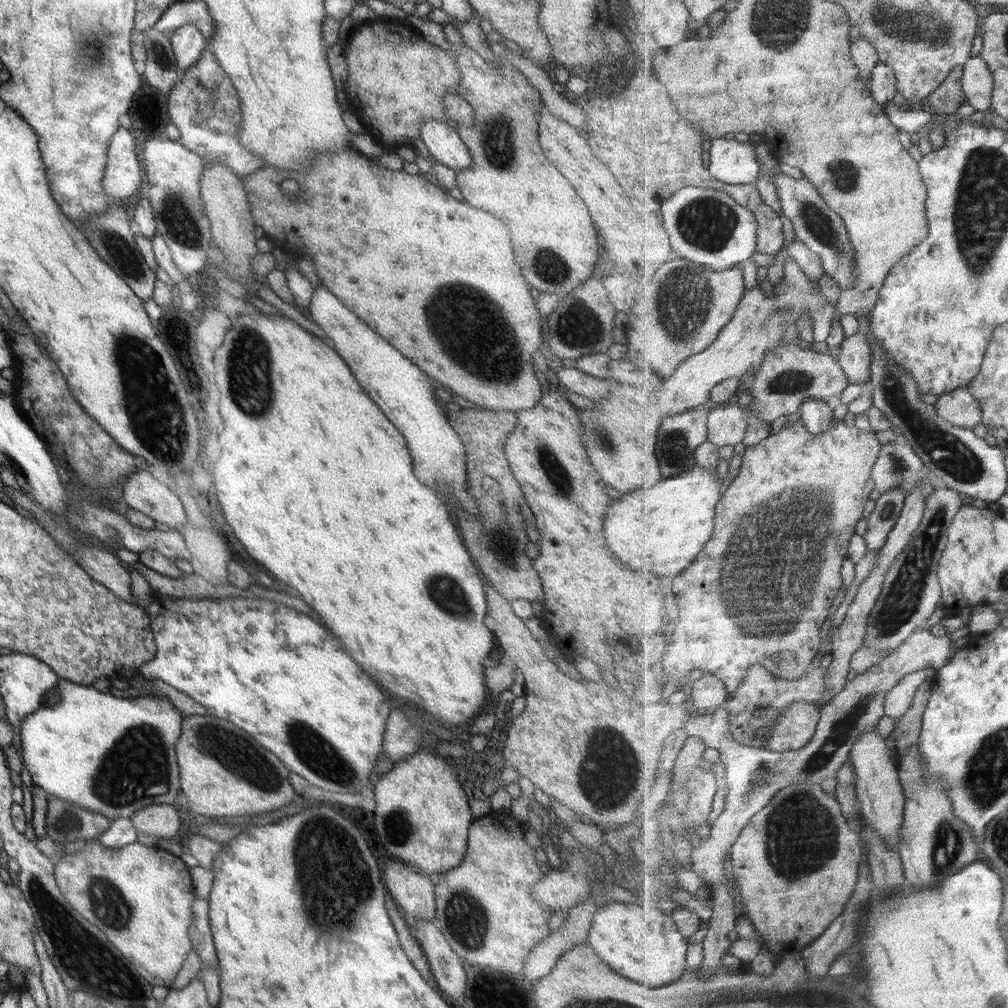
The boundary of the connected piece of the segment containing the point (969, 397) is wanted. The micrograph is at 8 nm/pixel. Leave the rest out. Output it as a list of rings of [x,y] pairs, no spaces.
[[[967,387],[938,396],[934,405],[939,416],[961,428],[972,429],[982,423],[982,406]]]

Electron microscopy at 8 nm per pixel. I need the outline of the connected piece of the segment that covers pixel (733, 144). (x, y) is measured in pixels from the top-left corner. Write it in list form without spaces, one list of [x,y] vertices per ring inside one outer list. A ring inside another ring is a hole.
[[[735,139],[711,140],[709,169],[717,180],[727,184],[753,184],[762,175],[754,143]]]

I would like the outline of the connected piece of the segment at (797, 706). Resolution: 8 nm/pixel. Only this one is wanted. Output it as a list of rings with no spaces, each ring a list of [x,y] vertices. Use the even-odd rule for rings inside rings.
[[[807,701],[792,702],[781,717],[776,718],[774,729],[770,732],[764,746],[769,750],[777,752],[787,752],[803,748],[815,736],[820,718],[821,711],[816,704],[808,703]]]

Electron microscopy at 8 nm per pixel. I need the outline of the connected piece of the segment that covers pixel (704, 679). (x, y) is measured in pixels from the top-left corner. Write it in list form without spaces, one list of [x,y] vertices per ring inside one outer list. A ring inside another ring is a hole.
[[[704,673],[700,679],[692,682],[691,695],[699,712],[711,706],[720,707],[729,699],[726,684],[713,673]]]

